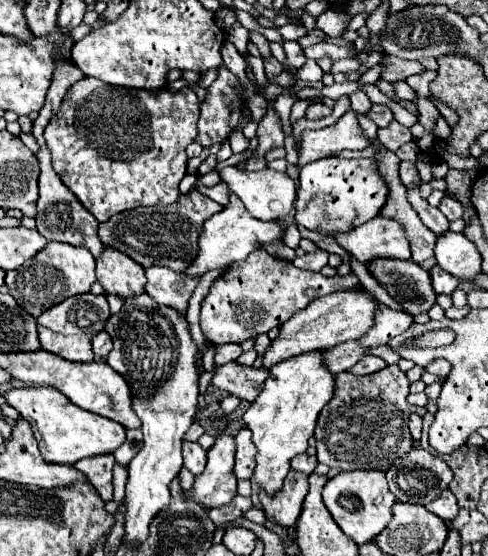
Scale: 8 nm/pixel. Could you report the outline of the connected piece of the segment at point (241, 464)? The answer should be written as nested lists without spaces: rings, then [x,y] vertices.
[[[242,428],[236,436],[236,464],[234,464],[234,474],[238,480],[250,480],[254,474],[254,456],[256,456],[256,448],[250,440],[250,430]]]

